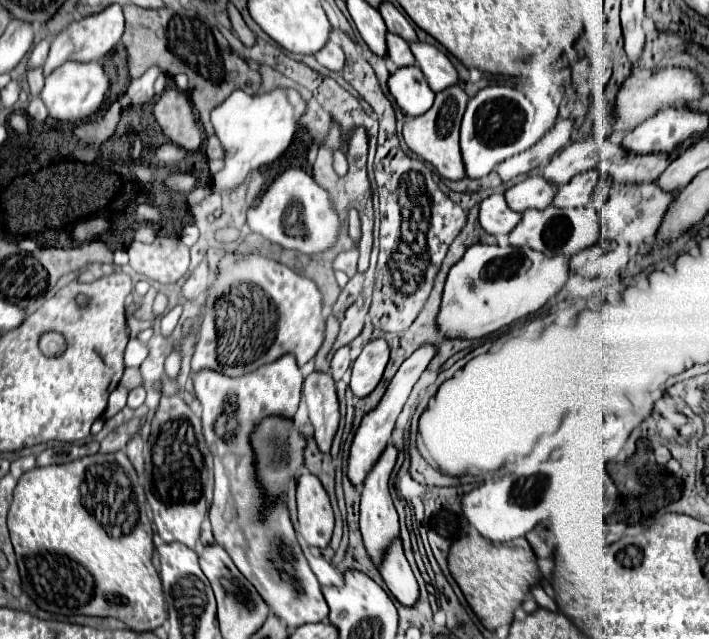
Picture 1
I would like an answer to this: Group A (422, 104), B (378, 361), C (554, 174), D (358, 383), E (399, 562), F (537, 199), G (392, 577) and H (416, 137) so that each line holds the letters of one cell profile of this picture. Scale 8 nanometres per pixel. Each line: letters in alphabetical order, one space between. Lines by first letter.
A
B D
C
E G
F
H

